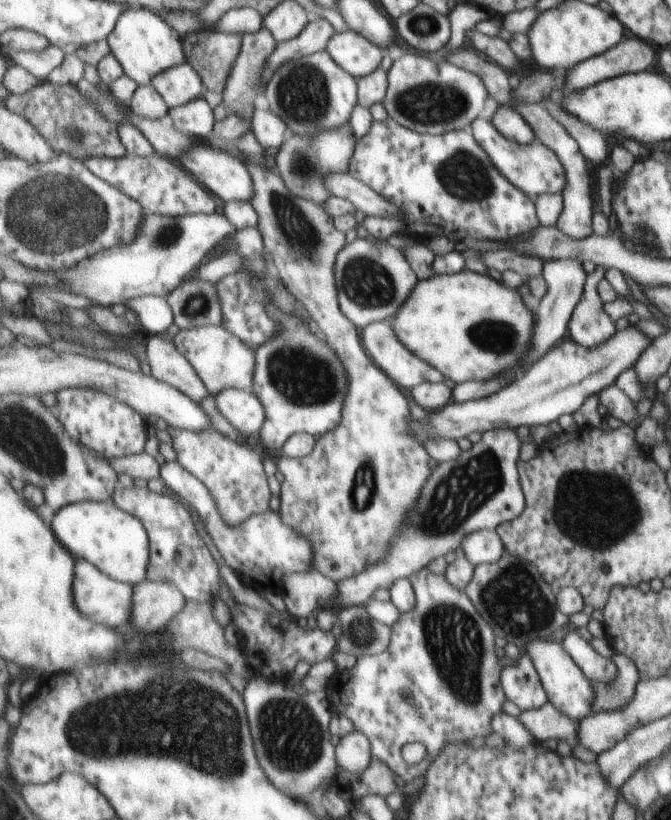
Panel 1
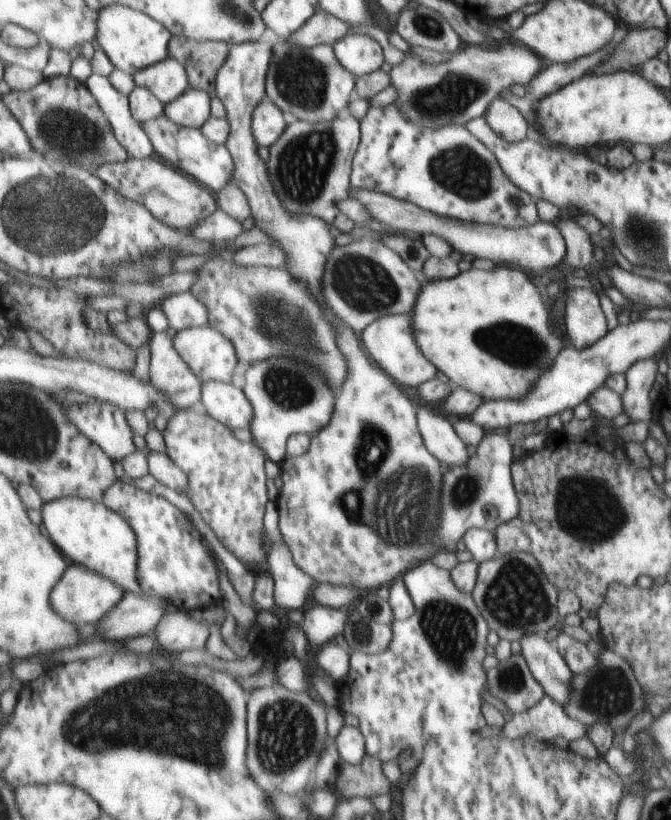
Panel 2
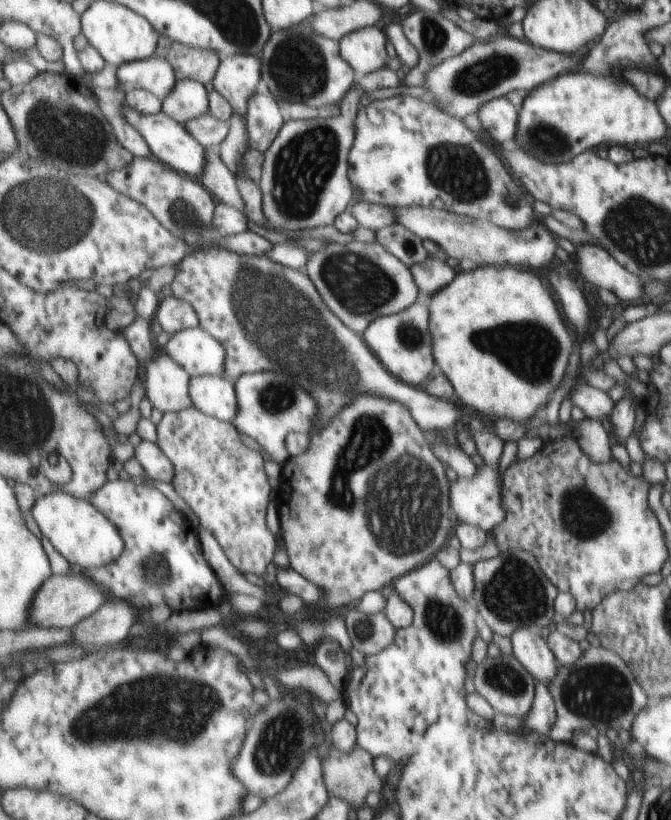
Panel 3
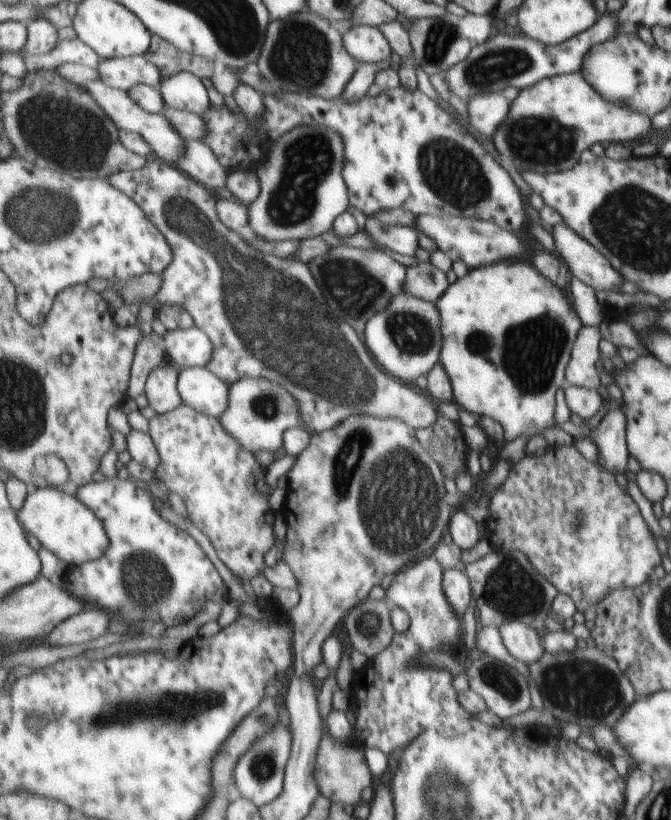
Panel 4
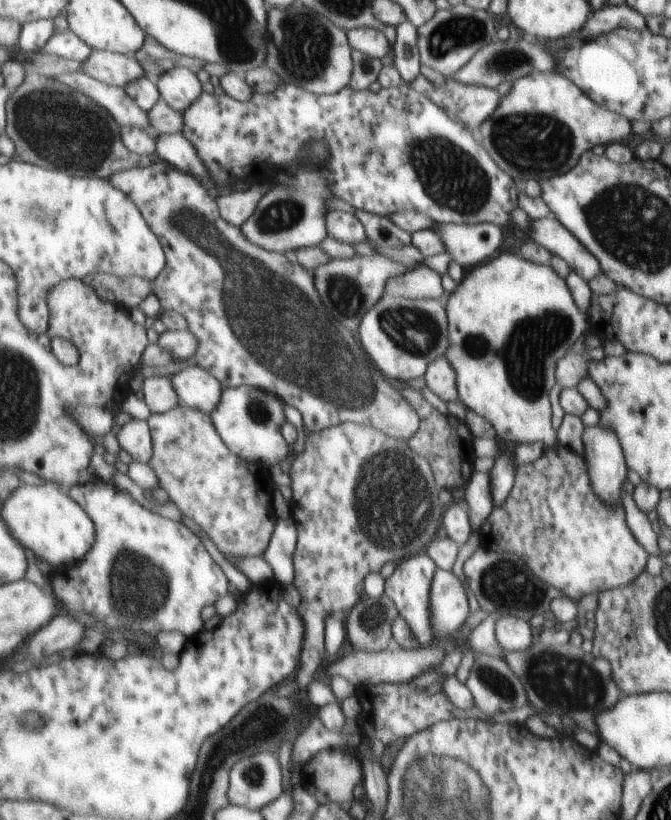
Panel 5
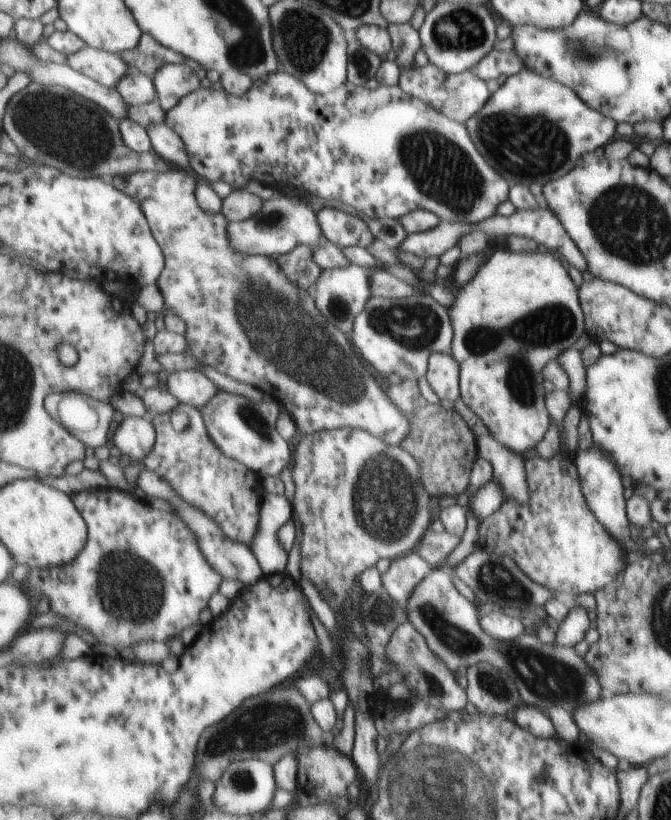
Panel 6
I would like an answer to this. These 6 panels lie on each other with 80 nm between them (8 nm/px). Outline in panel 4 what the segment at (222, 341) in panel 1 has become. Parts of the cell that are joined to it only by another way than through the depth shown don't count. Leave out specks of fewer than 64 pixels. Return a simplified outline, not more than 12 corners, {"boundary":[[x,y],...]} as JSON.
{"boundary":[[201,328],[167,331],[180,370],[207,368],[215,344]]}

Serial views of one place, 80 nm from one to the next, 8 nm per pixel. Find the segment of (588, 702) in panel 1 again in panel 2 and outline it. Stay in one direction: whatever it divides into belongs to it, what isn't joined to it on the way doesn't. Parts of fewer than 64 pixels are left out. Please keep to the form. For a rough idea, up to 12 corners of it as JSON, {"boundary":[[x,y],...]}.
{"boundary":[[525,633],[516,650],[544,692],[568,703],[573,673],[558,646]]}

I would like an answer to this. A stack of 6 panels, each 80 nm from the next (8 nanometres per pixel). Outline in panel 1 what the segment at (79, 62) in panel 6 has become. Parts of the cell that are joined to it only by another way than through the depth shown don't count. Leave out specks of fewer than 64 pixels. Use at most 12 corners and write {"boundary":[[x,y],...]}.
{"boundary":[[181,64],[152,86],[170,108],[203,98],[199,72]]}

